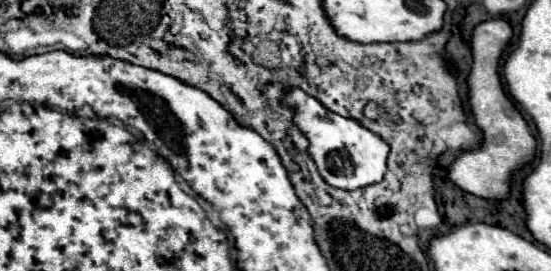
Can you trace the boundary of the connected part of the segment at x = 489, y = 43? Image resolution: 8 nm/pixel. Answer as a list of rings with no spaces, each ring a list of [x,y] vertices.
[[[501,18],[485,20],[473,28],[473,38],[471,38],[473,66],[467,76],[467,88],[469,88],[471,114],[475,118],[477,128],[483,132],[483,144],[477,150],[461,152],[447,168],[449,178],[461,190],[481,198],[495,198],[495,200],[507,198],[509,176],[515,170],[519,170],[523,164],[531,162],[535,154],[535,138],[529,132],[529,126],[523,120],[523,116],[517,112],[517,108],[513,108],[513,102],[505,96],[497,74],[499,58],[511,36],[513,36],[511,26]]]

